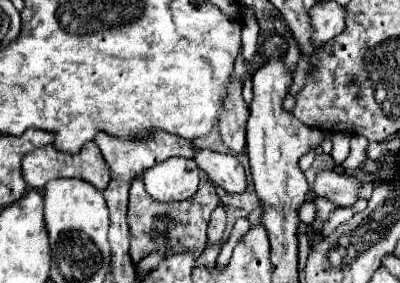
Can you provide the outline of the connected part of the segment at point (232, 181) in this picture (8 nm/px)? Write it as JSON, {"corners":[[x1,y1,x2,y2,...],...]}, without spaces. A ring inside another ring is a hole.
{"corners":[[200,150,194,160,200,166,200,170,206,172,206,176,214,186,238,194,246,190,246,174,236,156,220,154,214,150]]}

